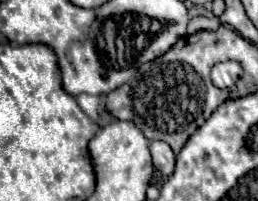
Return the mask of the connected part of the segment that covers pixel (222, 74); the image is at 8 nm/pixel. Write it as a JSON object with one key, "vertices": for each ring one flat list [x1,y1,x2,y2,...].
{"vertices":[[224,61,214,67,212,79,214,79,214,83,218,83,218,87,224,87,226,79,232,81,236,77,240,77,240,63,236,63,236,61]]}

